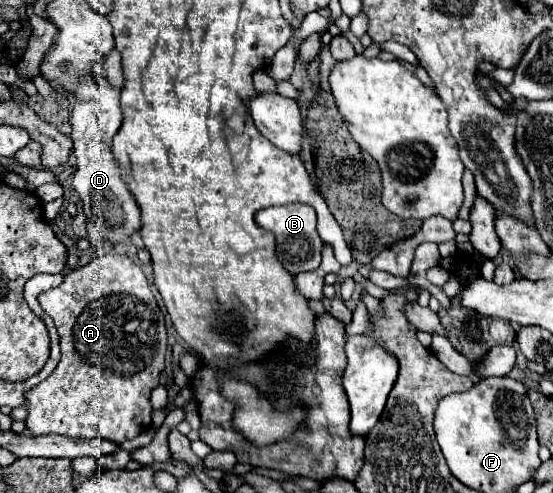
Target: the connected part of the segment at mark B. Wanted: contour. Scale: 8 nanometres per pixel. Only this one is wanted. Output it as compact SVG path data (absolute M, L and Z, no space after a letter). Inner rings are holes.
M282 204L282 206L274 206L274 208L264 208L264 210L256 212L256 222L276 236L278 258L288 272L300 274L300 272L316 270L320 266L320 250L322 250L324 242L320 240L320 236L316 232L316 212L312 206Z

